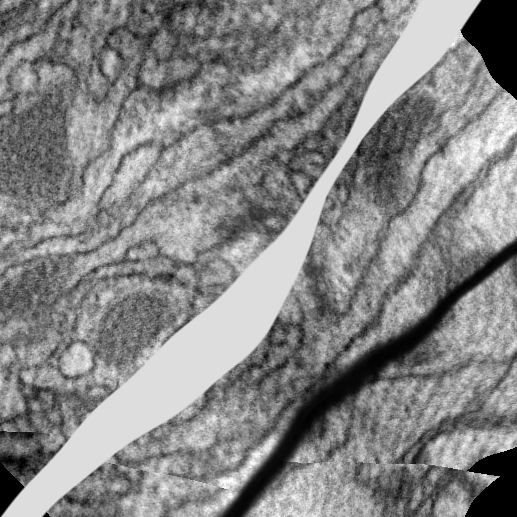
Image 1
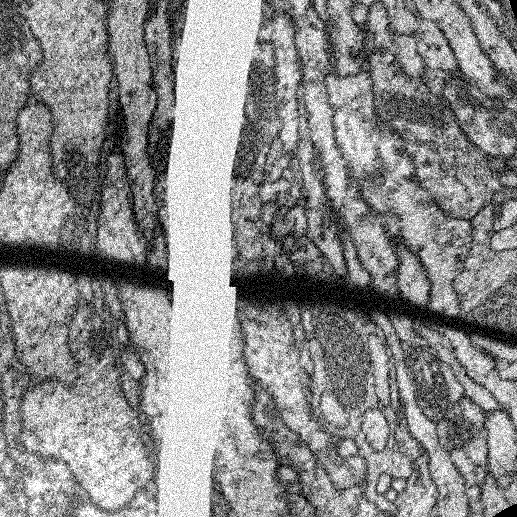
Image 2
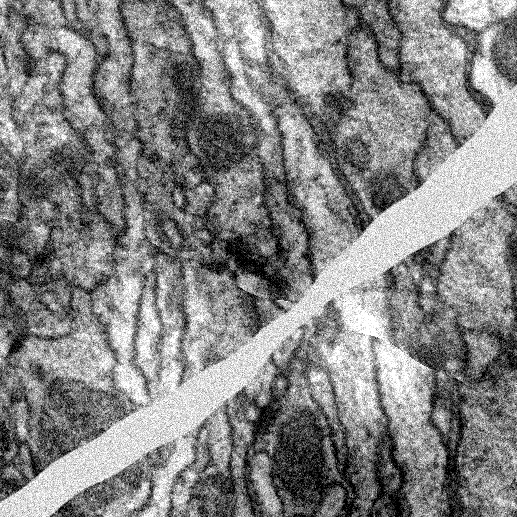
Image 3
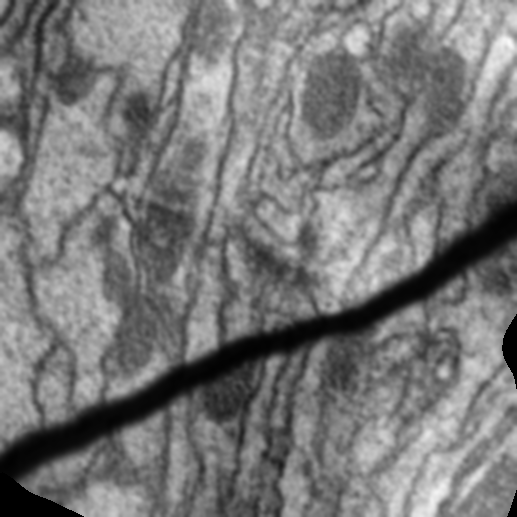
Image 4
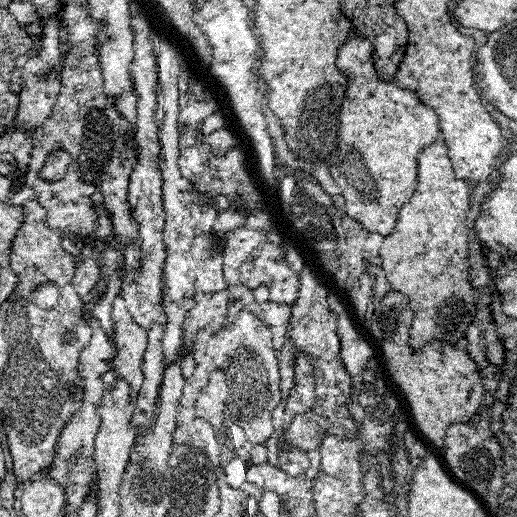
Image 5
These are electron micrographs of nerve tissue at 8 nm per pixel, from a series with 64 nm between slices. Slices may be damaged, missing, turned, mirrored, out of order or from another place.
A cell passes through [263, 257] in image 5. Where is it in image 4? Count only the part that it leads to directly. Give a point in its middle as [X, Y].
[288, 194]

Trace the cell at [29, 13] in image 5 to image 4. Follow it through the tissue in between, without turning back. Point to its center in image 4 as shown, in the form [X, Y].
[373, 513]

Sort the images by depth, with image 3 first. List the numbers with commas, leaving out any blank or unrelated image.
3, 2, 1, 4, 5

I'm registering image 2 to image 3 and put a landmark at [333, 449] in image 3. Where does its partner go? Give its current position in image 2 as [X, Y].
[312, 356]

